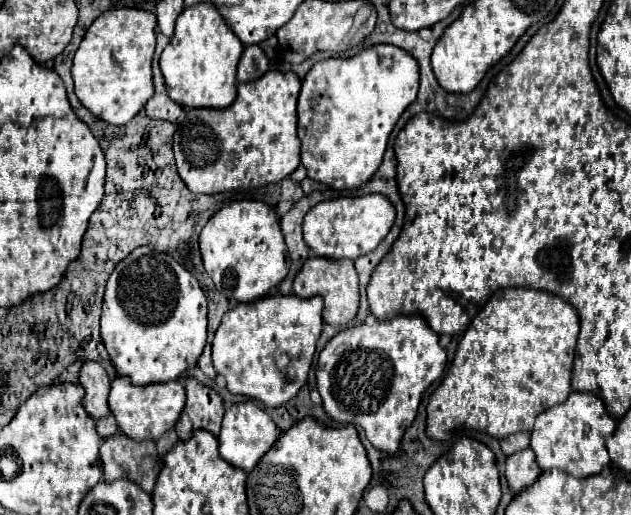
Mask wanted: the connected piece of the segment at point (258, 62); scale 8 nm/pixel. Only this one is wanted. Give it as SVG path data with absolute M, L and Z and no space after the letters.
M245 46L237 68L237 80L251 82L261 78L261 74L265 74L267 70L269 70L269 58L265 56L265 52L259 46Z

